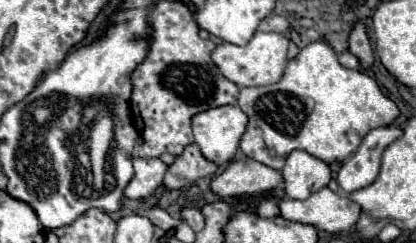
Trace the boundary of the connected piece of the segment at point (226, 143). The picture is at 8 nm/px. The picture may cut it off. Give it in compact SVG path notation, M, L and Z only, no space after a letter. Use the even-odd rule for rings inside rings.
M218 106L204 110L192 118L194 142L208 160L226 164L234 158L246 124L248 116L238 106Z

